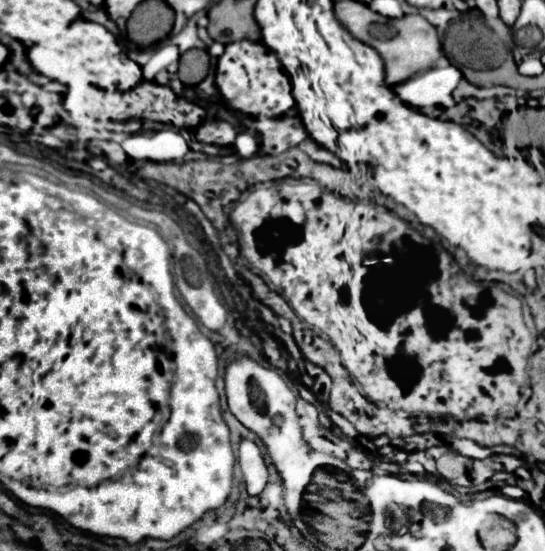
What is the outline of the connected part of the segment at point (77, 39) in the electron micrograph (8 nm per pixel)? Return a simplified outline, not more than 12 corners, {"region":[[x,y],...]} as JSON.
{"region":[[84,18],[28,48],[36,72],[66,86],[126,92],[142,68]]}

